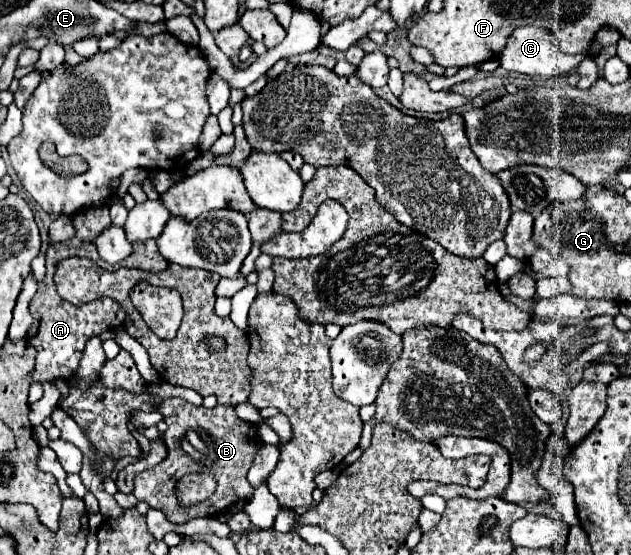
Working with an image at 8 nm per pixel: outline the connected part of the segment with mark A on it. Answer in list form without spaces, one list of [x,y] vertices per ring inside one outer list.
[[[77,237],[69,239],[69,241],[61,241],[61,243],[49,243],[49,249],[47,249],[47,273],[45,273],[37,293],[29,301],[29,313],[33,317],[33,323],[31,323],[29,331],[27,331],[27,339],[37,349],[37,361],[35,361],[35,371],[33,371],[31,383],[45,383],[45,381],[53,381],[53,379],[59,379],[59,377],[71,377],[79,367],[79,361],[83,357],[83,347],[85,347],[87,339],[91,335],[101,335],[107,329],[119,329],[123,325],[123,321],[125,321],[125,309],[117,301],[111,301],[109,297],[101,297],[101,299],[95,299],[91,303],[85,303],[85,305],[77,307],[77,305],[71,305],[71,303],[63,301],[57,295],[53,275],[55,275],[57,263],[63,261],[63,259],[69,259],[69,257],[94,259],[96,265],[108,271],[117,271],[122,267],[145,269],[145,271],[163,271],[169,265],[159,255],[157,243],[153,239],[147,241],[147,243],[135,243],[135,253],[129,255],[125,261],[115,265],[110,265],[101,260],[93,243],[83,243]]]

